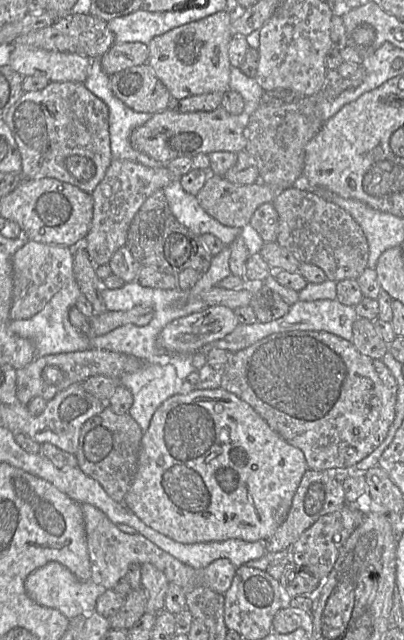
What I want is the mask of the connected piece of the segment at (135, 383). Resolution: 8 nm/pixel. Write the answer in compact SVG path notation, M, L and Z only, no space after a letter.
M145 363L143 367L134 373L123 375L120 384L128 388L134 401L129 414L145 432L157 408L168 398L182 392L185 379L178 377L175 367L170 363Z

